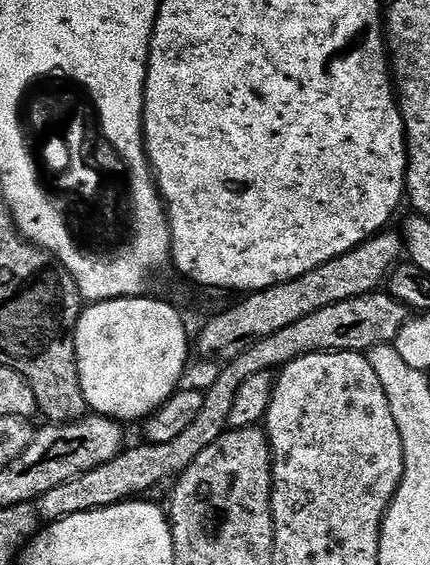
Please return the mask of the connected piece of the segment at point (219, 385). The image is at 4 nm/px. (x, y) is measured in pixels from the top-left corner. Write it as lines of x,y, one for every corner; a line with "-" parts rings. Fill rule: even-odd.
387,291
367,292
358,298
346,298
346,302
334,302
334,306
322,306
322,310
314,310
314,314
306,314
306,318
298,318
291,326
285,326
270,334
270,338
262,338
262,342
254,342
250,350
242,350
238,358
227,361
221,367
214,386
204,392
202,410
178,438
161,444
140,442
137,448
125,447
117,456
110,458
102,466
94,466
94,470
86,470
86,474
78,474
78,478
70,478
70,482
62,482
62,486
54,486
54,490
46,490
34,501
37,517
41,521
51,522
70,518
74,514
93,512
99,508
109,508
122,504
125,500
143,497
151,488
159,484
175,481
210,446
218,442
221,434
229,431
228,418
230,406
234,404
234,394
238,394
238,386
252,377
253,374
272,372
285,364
294,362
306,354
319,352
363,352
367,354
372,348
383,344
392,344
402,326
409,320
410,310
402,302
389,296

